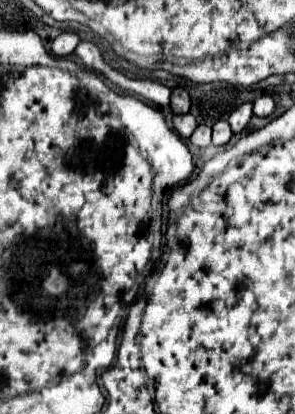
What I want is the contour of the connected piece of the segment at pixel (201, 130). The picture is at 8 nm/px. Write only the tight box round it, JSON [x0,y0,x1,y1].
[189,125,211,147]

